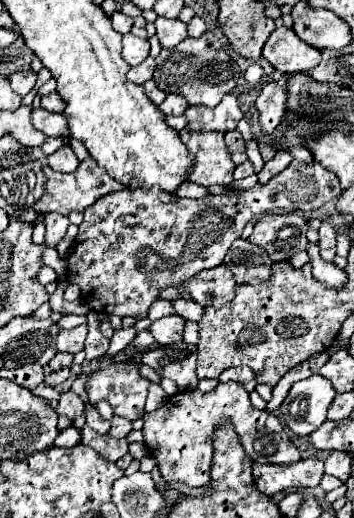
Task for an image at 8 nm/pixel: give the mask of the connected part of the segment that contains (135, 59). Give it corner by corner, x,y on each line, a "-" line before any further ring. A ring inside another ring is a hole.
125,34
121,56
129,66
137,66
149,56
149,42
143,38
137,38
133,34

